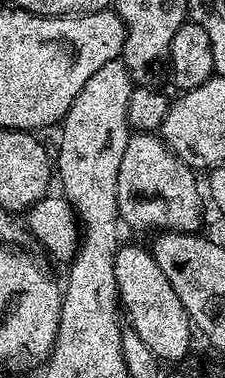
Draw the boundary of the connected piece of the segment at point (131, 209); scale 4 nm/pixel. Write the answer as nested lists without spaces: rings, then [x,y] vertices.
[[[134,132],[129,135],[127,140],[127,148],[124,150],[124,156],[120,159],[120,176],[118,177],[118,212],[123,223],[126,222],[130,226],[135,226],[138,230],[152,230],[151,232],[161,231],[187,231],[194,232],[199,228],[198,225],[202,222],[202,198],[204,202],[204,194],[198,191],[198,182],[195,171],[188,164],[184,164],[184,160],[177,158],[172,151],[162,141],[161,137],[154,132]]]

